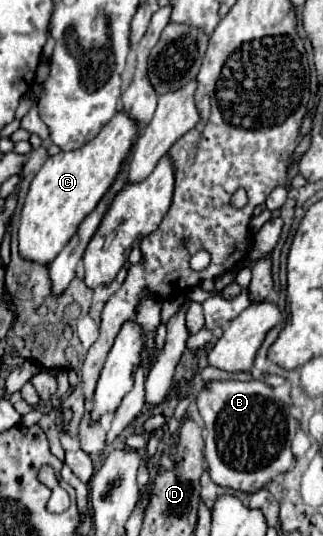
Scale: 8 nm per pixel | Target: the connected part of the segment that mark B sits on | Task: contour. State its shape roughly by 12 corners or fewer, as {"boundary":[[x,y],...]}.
{"boundary":[[263,381],[197,393],[211,479],[253,493],[295,463]]}

